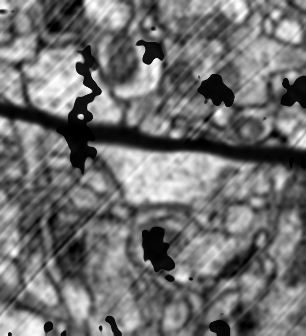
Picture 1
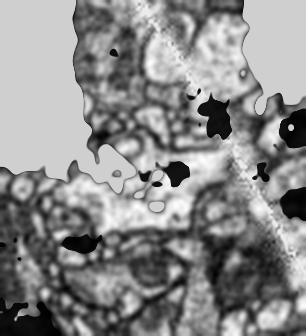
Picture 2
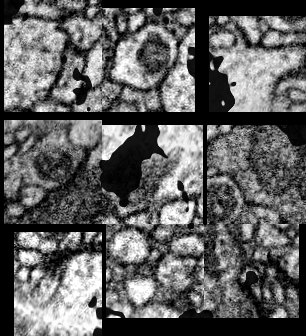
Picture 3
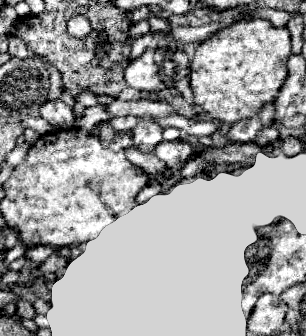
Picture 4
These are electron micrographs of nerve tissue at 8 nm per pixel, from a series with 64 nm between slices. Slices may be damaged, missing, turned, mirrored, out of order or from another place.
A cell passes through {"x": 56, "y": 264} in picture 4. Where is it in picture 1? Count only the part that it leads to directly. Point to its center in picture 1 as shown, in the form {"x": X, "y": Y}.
{"x": 238, "y": 218}

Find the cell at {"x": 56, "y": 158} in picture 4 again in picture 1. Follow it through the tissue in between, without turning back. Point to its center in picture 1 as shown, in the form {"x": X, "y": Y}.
{"x": 151, "y": 160}

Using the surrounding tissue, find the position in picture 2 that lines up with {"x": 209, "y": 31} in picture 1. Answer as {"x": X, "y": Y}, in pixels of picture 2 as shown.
{"x": 97, "y": 23}

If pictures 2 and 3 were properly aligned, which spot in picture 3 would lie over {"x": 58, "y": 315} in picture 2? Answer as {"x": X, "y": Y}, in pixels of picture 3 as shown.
{"x": 262, "y": 293}

